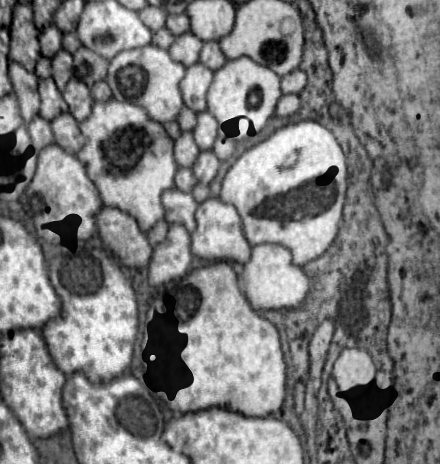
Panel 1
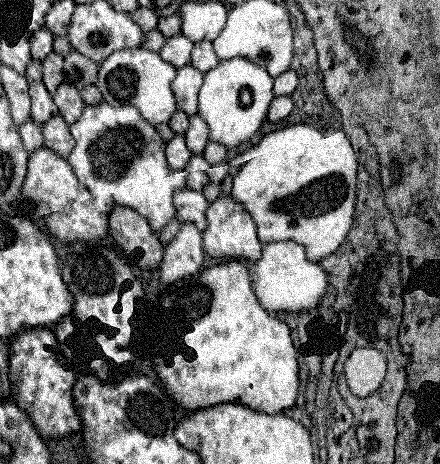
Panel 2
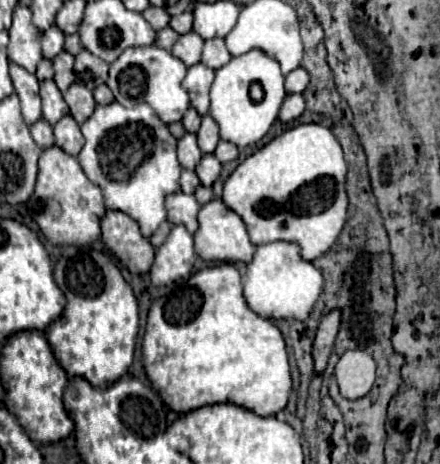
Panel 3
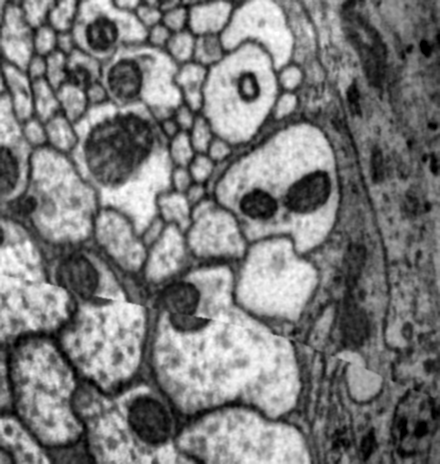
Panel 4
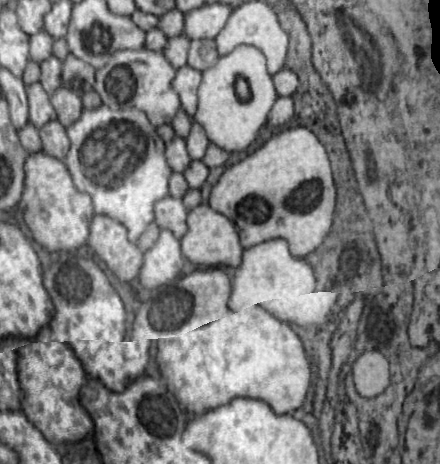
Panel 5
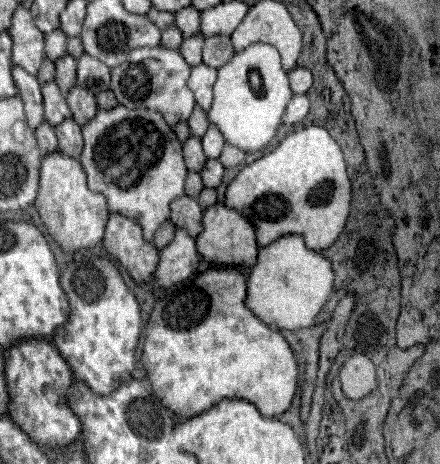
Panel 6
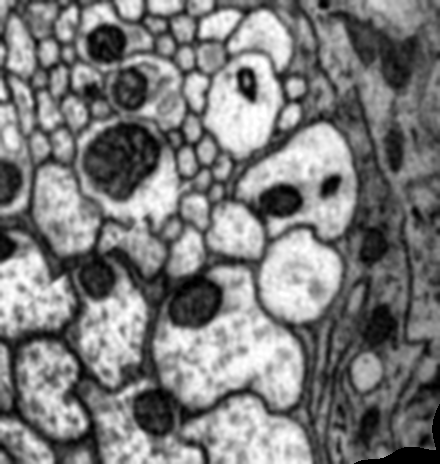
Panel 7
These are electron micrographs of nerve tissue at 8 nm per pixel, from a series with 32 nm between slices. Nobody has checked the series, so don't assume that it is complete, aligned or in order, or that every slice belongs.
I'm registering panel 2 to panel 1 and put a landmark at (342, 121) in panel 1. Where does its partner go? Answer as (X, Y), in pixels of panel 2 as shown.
(332, 123)

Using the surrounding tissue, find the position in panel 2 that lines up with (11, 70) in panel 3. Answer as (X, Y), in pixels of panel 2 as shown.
(1, 72)

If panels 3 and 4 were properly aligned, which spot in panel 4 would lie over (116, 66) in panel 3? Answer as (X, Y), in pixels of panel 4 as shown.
(107, 63)

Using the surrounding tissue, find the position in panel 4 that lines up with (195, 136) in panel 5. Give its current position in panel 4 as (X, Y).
(200, 131)

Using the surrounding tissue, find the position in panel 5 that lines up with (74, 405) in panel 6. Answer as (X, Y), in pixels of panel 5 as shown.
(88, 403)

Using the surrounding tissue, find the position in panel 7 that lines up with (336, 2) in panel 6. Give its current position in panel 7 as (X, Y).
(328, 8)

